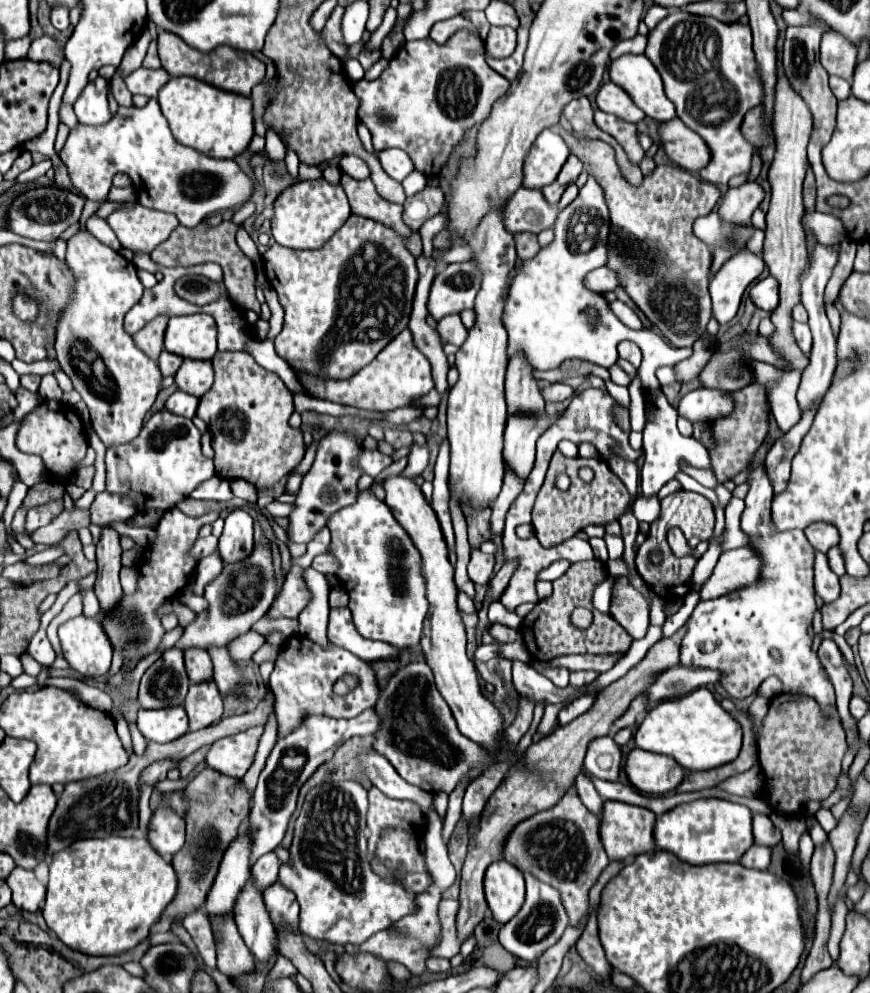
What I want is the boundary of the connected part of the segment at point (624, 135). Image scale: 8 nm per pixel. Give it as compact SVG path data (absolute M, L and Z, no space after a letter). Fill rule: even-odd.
M600 109L594 111L594 121L596 121L596 125L598 125L602 131L606 131L608 135L612 135L612 137L622 145L622 149L626 151L630 163L640 165L640 161L642 161L642 157L644 157L644 149L640 147L640 143L638 143L638 139L636 139L636 131L638 131L636 125L632 125L632 123L628 123L628 121L622 121L622 119L614 117L614 115L602 113Z

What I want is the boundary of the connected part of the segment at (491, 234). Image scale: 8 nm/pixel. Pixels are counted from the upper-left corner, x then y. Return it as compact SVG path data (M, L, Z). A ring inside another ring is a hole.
M502 209L488 213L476 231L468 237L468 247L474 249L474 261L482 271L482 289L476 297L476 325L468 331L468 339L456 353L456 369L460 373L458 383L448 393L448 441L450 441L450 473L448 473L448 487L450 497L458 503L464 517L488 509L492 499L500 493L502 479L504 479L504 459L502 459L502 441L504 441L504 427L506 427L506 401L504 401L504 375L508 367L508 335L502 327L502 313L506 303L506 289L510 287L508 273L514 269L516 263L516 249L514 249L514 235L504 229L502 223Z

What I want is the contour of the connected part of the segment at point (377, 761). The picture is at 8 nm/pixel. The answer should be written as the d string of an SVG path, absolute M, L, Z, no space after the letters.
M362 753L360 761L364 765L364 773L370 777L370 781L388 797L392 799L408 799L420 805L420 809L424 811L424 815L428 815L430 807L432 807L432 793L414 787L410 783L406 783L396 769L388 763L388 759L380 757L378 753Z

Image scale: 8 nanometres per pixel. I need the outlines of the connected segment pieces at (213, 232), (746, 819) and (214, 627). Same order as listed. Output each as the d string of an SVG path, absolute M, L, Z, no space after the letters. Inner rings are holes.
M224 221L218 227L208 227L206 223L200 223L194 229L180 225L150 255L152 255L154 263L164 265L164 267L178 267L178 265L188 267L188 265L206 263L206 261L218 263L224 269L224 285L226 285L230 299L244 309L252 309L254 313L260 313L260 303L258 303L256 291L254 291L254 281L256 281L254 265L250 265L250 259L246 255L242 255L242 251L236 245L236 241L234 241L236 229L238 229L238 225L232 221Z
M698 799L680 803L656 819L654 841L658 849L670 851L690 865L738 861L752 847L752 813L728 799Z
M256 545L252 555L240 563L224 565L222 575L214 579L204 593L208 605L208 611L200 613L194 623L190 623L184 629L184 635L174 645L180 651L186 649L210 649L210 647L224 647L238 635L250 631L250 627L266 615L270 609L274 597L276 597L276 579L274 579L274 567L272 567L272 553L268 545Z

